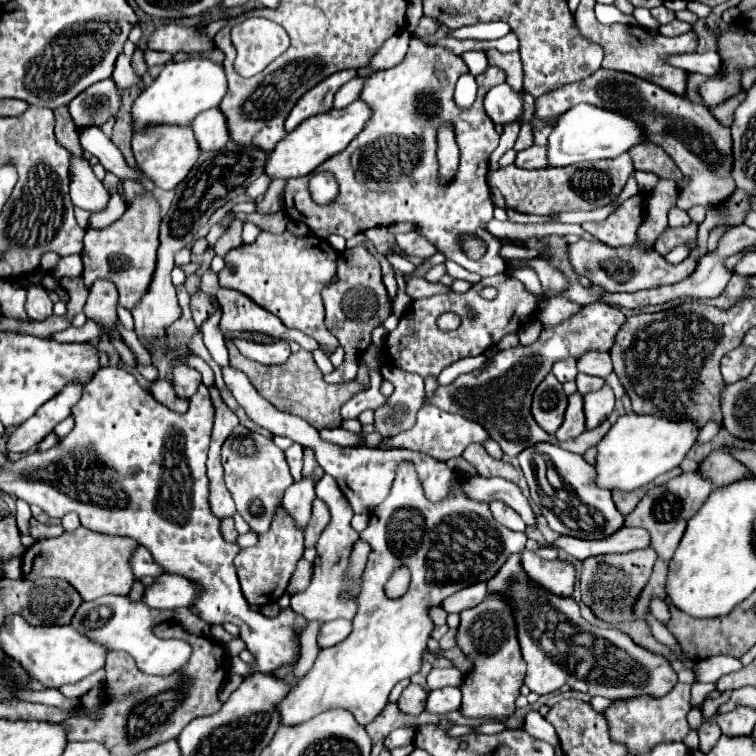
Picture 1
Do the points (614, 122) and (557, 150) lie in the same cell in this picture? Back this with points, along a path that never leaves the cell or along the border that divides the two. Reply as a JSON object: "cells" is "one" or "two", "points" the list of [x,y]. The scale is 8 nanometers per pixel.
{"cells":"one","points":[[557,134]]}

